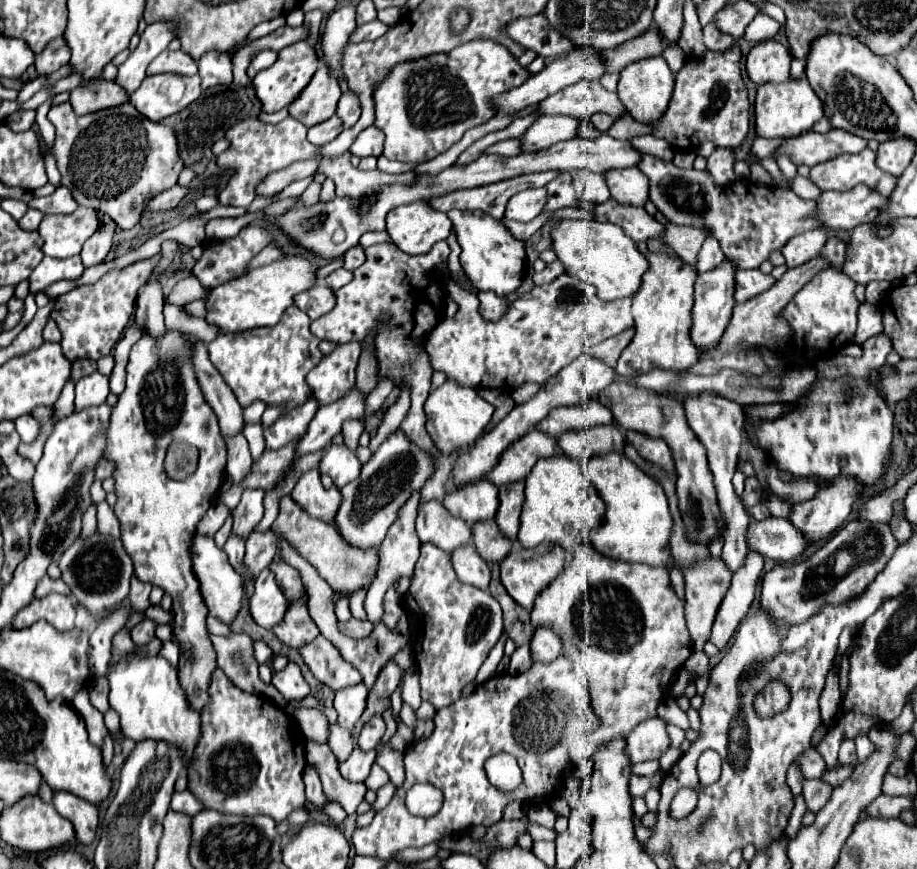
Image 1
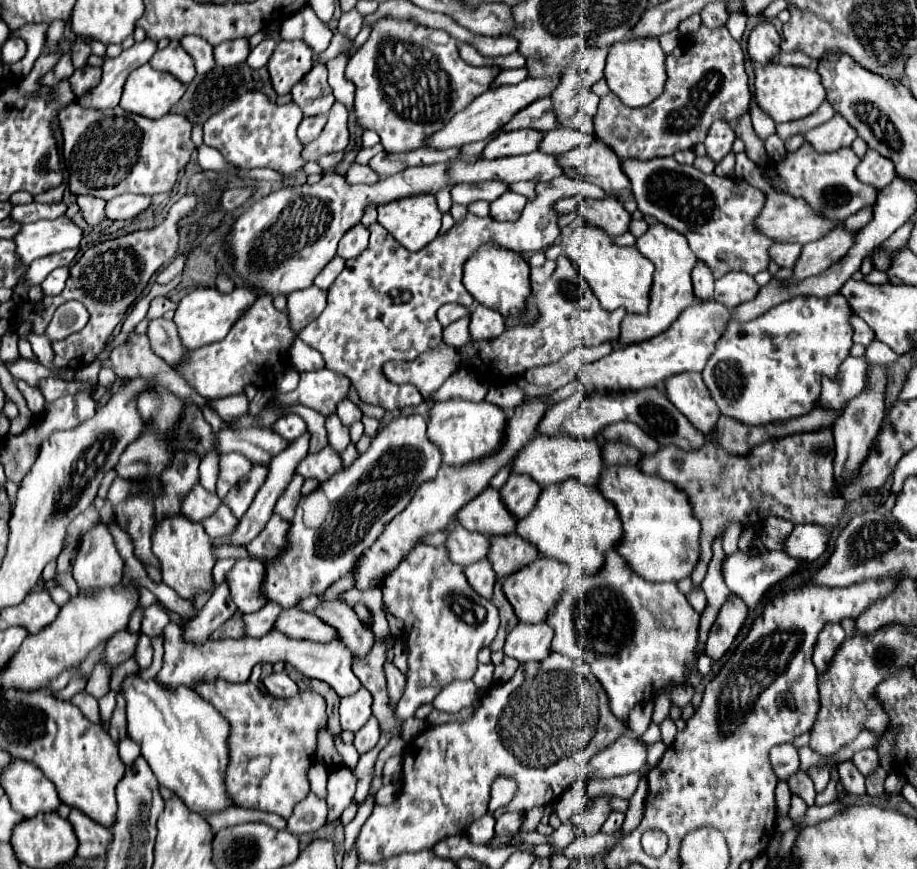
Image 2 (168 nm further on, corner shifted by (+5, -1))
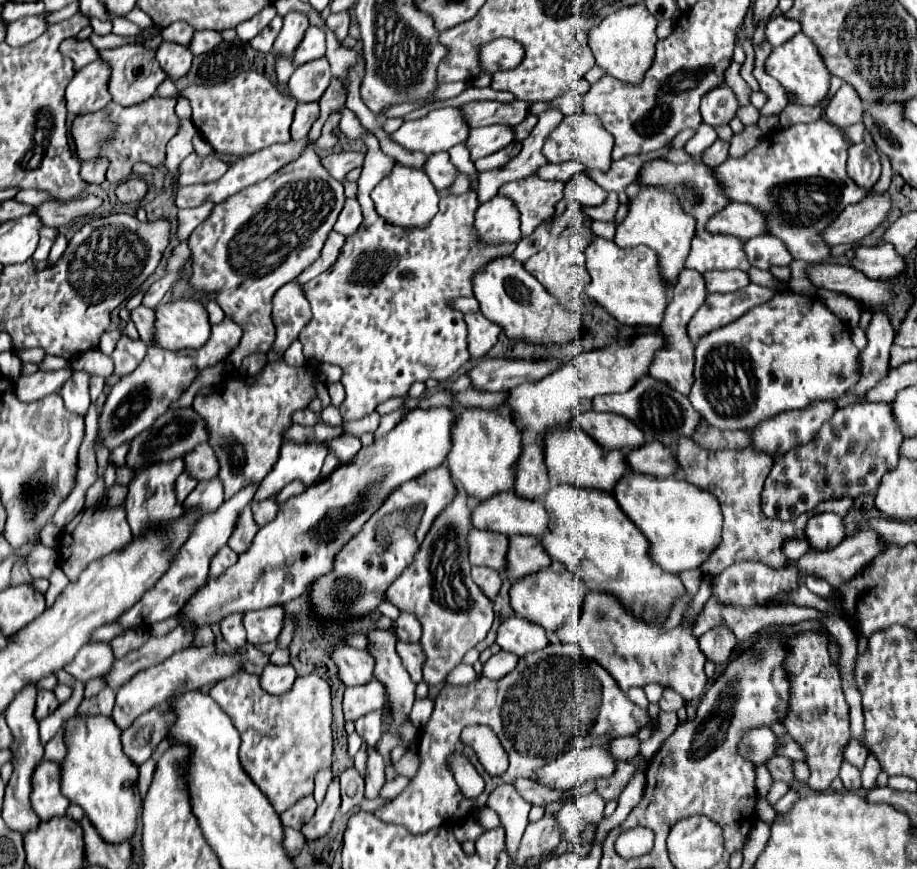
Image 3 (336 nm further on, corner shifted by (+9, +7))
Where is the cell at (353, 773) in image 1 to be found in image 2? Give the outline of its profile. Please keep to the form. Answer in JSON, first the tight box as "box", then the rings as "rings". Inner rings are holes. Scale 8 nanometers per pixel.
{"box":[328,767,356,821],"rings":[[[340,767],[330,771],[328,777],[328,821],[338,821],[342,811],[352,803],[354,791],[356,791],[356,777],[352,773],[352,767]]]}

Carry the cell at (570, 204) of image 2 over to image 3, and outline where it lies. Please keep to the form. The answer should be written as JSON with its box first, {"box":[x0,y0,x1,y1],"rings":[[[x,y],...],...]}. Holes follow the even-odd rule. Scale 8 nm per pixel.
{"box":[498,175,564,237],"rings":[[[530,175],[502,185],[498,193],[508,195],[516,203],[522,219],[522,237],[528,237],[542,219],[554,215],[554,205],[564,197],[564,183]]]}

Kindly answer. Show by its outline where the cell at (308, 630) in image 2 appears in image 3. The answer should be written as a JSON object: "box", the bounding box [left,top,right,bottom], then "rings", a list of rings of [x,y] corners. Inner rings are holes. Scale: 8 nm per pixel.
{"box":[244,605,284,645],"rings":[[[272,605],[268,609],[258,609],[244,613],[244,627],[248,631],[248,643],[264,645],[278,639],[284,627],[284,607]]]}

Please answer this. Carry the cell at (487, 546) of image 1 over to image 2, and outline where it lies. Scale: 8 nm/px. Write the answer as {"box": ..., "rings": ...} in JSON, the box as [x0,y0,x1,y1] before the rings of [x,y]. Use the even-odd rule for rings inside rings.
{"box":[490,535,538,579],"rings":[[[502,535],[502,537],[490,537],[492,549],[490,549],[490,563],[498,575],[498,579],[504,579],[516,571],[520,571],[524,565],[530,565],[538,559],[538,549],[532,549],[530,541],[524,541],[520,535]]]}

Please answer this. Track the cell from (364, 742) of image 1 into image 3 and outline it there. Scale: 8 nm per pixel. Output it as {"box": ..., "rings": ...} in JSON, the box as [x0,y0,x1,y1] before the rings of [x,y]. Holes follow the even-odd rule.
{"box":[356,711,382,747],"rings":[[[372,711],[356,719],[356,733],[364,739],[368,747],[374,747],[382,735],[382,711]]]}

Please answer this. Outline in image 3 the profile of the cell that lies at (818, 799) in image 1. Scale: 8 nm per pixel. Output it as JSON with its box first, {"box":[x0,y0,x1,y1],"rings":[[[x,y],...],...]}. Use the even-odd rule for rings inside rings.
{"box":[768,781,788,803],"rings":[[[774,781],[774,785],[772,785],[772,789],[770,789],[770,793],[768,793],[768,801],[770,803],[776,803],[778,799],[782,799],[786,793],[788,793],[788,785],[786,783],[782,783],[782,781]]]}

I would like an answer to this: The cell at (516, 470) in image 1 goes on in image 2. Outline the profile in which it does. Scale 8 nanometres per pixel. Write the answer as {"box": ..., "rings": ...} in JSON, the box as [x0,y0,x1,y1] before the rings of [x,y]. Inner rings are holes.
{"box":[514,433,604,487],"rings":[[[560,433],[556,437],[532,439],[530,445],[524,451],[520,451],[514,461],[514,473],[526,473],[544,487],[562,483],[570,477],[576,477],[580,483],[584,483],[588,487],[596,487],[600,481],[602,469],[604,469],[602,449],[596,439],[588,441],[588,439],[580,439],[580,437],[568,437],[564,433]]]}

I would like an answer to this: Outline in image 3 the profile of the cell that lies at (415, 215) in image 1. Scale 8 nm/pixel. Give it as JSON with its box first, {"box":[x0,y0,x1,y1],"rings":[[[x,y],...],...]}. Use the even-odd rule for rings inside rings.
{"box":[372,165,440,229],"rings":[[[396,165],[388,177],[384,177],[374,189],[372,189],[372,201],[376,207],[376,213],[384,217],[390,225],[402,227],[402,229],[426,229],[430,219],[438,213],[438,201],[440,195],[434,189],[428,175],[420,169]]]}

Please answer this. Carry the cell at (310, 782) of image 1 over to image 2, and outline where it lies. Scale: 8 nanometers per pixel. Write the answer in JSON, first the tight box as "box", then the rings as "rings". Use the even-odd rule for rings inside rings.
{"box":[286,793,328,835],"rings":[[[310,793],[304,801],[300,801],[294,809],[294,813],[288,817],[286,831],[294,835],[314,833],[318,831],[328,817],[328,805],[324,799],[318,799],[314,793]]]}

